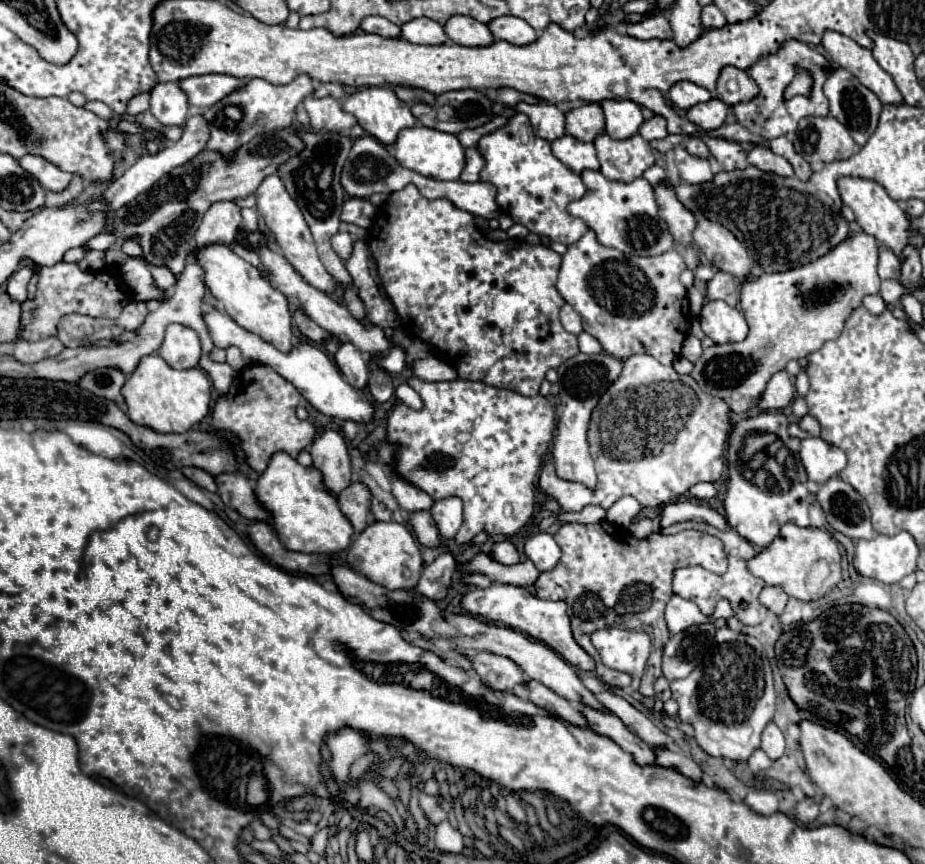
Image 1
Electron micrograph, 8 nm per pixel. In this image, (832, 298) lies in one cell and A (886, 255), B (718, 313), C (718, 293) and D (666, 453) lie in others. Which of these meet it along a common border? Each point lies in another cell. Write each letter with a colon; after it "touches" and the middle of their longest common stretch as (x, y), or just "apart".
A: touches (877, 262)
B: touches (747, 332)
C: touches (740, 293)
D: touches (710, 393)

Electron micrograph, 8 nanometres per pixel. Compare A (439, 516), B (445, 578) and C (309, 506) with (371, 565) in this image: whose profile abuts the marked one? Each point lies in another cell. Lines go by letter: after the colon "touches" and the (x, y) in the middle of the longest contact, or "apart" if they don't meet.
A: apart
B: touches (420, 577)
C: touches (350, 544)

